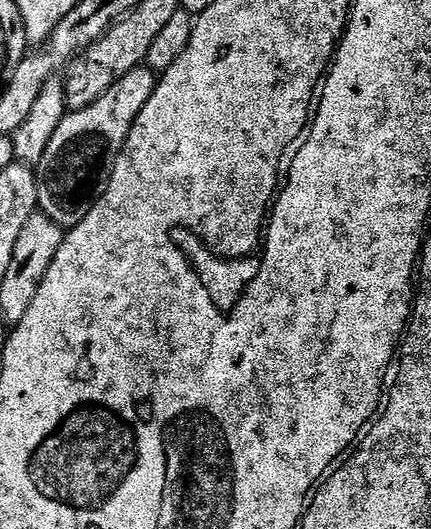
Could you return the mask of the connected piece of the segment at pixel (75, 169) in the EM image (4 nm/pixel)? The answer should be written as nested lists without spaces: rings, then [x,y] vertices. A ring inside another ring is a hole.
[[[146,65],[135,67],[130,69],[130,73],[126,73],[126,77],[110,85],[110,89],[106,89],[106,93],[102,93],[102,97],[98,97],[94,105],[86,105],[86,109],[68,111],[65,114],[58,129],[54,129],[54,137],[50,137],[50,145],[46,145],[46,153],[42,153],[42,161],[35,168],[36,205],[39,214],[48,217],[58,227],[71,229],[80,224],[86,213],[90,213],[92,203],[89,201],[95,200],[103,193],[108,182],[112,180],[116,158],[120,156],[138,113],[142,113],[146,101],[150,101],[157,82],[157,72],[150,70]]]

